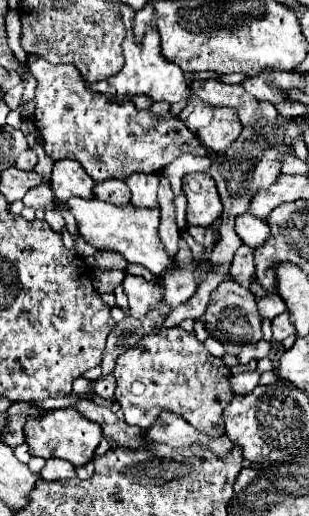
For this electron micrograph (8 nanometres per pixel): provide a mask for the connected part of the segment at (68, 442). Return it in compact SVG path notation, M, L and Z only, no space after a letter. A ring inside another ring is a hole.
M76 408L50 410L48 414L44 414L44 418L32 418L32 422L28 422L24 430L26 430L26 444L30 446L32 456L40 456L46 460L62 458L74 466L88 464L94 458L94 450L102 440L100 424L82 416Z

